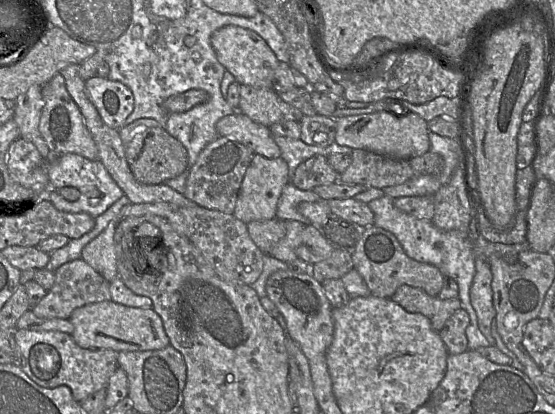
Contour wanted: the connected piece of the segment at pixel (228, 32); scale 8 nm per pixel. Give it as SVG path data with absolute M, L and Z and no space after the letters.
M227 25L213 32L210 42L217 60L235 77L237 82L255 88L273 87L274 73L279 60L259 34L247 28Z

